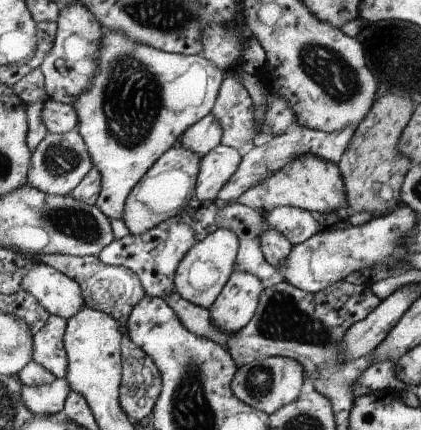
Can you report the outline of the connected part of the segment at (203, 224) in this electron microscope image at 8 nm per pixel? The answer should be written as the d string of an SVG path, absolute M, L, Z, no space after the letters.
M194 197L191 205L180 216L160 223L143 235L128 233L127 236L106 247L99 259L110 266L131 268L140 277L148 296L166 298L176 292L175 276L186 253L218 229L219 209L216 201L202 202Z

